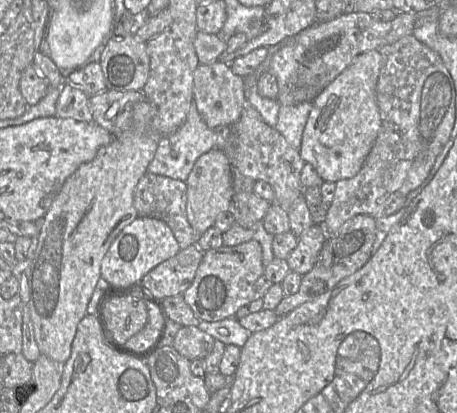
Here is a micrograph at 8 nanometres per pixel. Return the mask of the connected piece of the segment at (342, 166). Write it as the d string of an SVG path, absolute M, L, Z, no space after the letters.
M379 50L358 55L312 102L299 153L324 181L336 183L356 176L376 141L382 123L377 104L381 65Z

